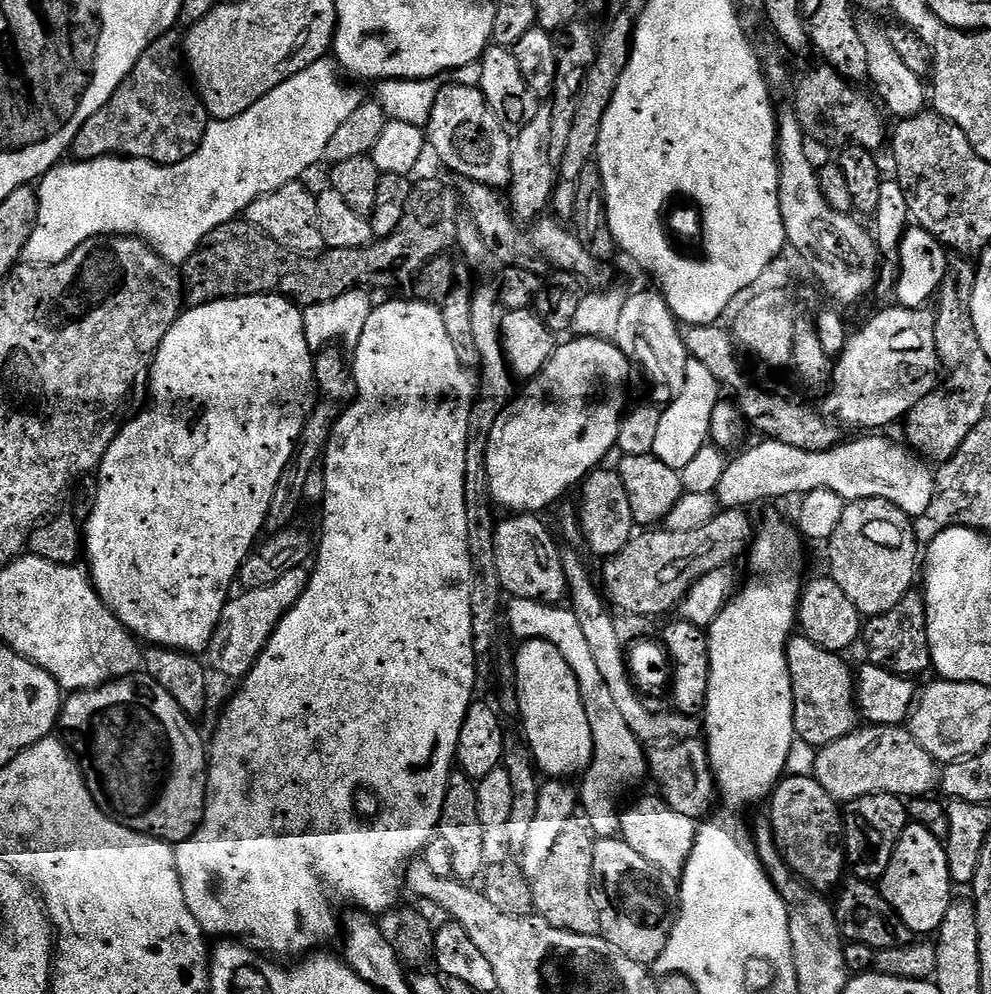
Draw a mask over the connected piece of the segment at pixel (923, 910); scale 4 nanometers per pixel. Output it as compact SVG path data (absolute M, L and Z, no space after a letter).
M909 823L898 838L884 875L878 881L880 892L890 906L910 926L913 934L920 932L939 933L942 918L954 899L952 875L948 869L948 849L926 826Z

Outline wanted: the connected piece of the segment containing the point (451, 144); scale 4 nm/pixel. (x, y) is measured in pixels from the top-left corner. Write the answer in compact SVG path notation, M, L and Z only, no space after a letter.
M453 82L446 84L439 89L426 125L426 140L431 151L433 148L436 151L437 158L450 171L456 172L457 177L469 176L472 181L477 181L479 184L490 185L497 190L503 189L509 183L511 174L513 137L510 135L509 129L494 114L494 110L488 108L486 98L479 87L472 88Z

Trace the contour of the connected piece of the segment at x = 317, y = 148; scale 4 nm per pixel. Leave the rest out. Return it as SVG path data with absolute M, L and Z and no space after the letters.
M325 58L314 62L306 70L294 74L294 78L282 82L282 86L270 90L270 94L266 94L261 100L254 102L254 106L250 106L250 110L246 110L229 120L212 120L195 154L190 158L178 161L177 164L153 164L151 160L129 160L119 156L104 156L97 160L76 160L71 162L72 164L67 164L67 162L57 164L45 176L41 176L38 181L38 218L36 219L34 230L24 247L23 263L38 265L57 264L65 260L75 248L82 246L82 242L92 240L96 236L134 236L143 240L145 244L150 245L167 264L173 266L184 265L194 254L194 250L199 244L218 226L237 219L248 209L250 202L254 202L262 194L270 194L282 186L297 183L301 179L300 175L303 172L310 171L316 163L321 163L324 160L326 142L330 142L330 138L334 138L334 134L338 131L338 126L342 126L342 122L346 122L346 118L350 118L354 114L354 110L358 110L358 106L362 103L362 96L360 96L359 90L356 88L343 88L340 85L339 75L341 76L341 73L331 59Z

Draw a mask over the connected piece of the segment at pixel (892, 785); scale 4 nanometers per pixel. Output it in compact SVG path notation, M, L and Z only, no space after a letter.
M860 726L846 734L846 738L838 738L838 742L830 742L817 751L814 775L816 781L838 802L883 792L911 798L927 796L937 787L938 762L922 750L922 746L918 746L907 727Z

